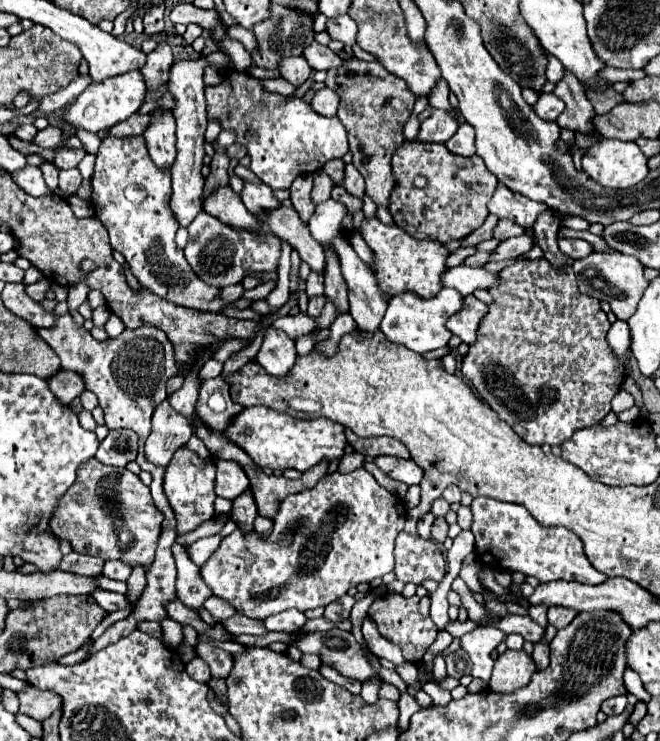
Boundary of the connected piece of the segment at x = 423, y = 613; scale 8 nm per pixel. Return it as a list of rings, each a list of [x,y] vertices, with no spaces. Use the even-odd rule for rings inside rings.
[[[387,592],[387,594],[381,594],[373,600],[367,616],[377,624],[381,636],[385,636],[389,642],[401,646],[405,662],[411,662],[411,664],[421,662],[423,654],[435,642],[437,632],[439,632],[439,628],[433,624],[431,616],[429,616],[429,596],[427,598],[419,598],[419,596],[403,598],[401,594]]]

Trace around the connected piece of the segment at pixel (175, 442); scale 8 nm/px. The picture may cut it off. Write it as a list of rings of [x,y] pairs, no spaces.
[[[167,400],[155,408],[153,430],[145,442],[145,456],[157,466],[167,466],[177,448],[193,436],[191,420],[179,414]]]

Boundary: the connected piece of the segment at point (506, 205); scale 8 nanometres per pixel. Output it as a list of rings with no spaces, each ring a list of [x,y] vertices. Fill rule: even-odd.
[[[503,184],[497,186],[493,198],[489,200],[491,214],[519,222],[519,226],[523,226],[523,228],[531,228],[537,214],[541,214],[541,210],[545,210],[545,208],[547,208],[545,204],[529,200],[523,194],[515,194],[515,192],[507,190],[507,186],[503,186]]]

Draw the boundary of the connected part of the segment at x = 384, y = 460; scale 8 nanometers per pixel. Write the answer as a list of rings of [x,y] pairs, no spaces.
[[[379,456],[375,458],[375,464],[389,474],[393,480],[405,482],[405,484],[419,484],[423,478],[423,470],[415,466],[413,460],[401,460],[401,458],[391,458],[391,456]]]

